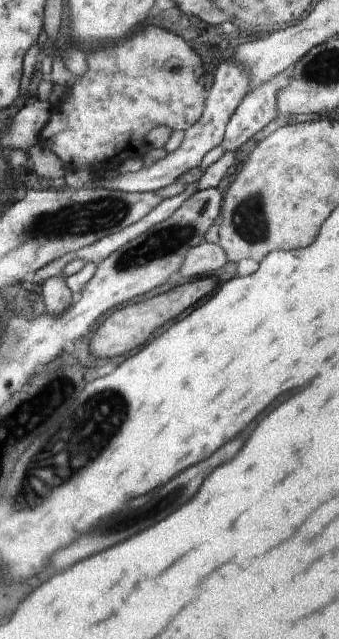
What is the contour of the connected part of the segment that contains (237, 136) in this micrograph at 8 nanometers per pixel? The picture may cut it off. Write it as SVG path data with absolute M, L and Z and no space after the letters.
M289 69L272 77L268 83L262 83L249 91L241 99L236 111L232 114L220 147L226 151L236 151L258 131L266 127L277 117L276 94L278 89L286 87Z

